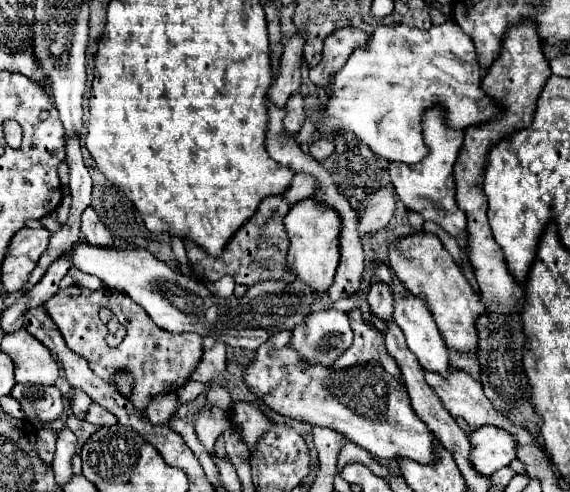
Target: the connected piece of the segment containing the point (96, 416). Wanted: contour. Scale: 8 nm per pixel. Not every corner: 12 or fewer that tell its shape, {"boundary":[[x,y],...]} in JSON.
{"boundary":[[91,404],[85,420],[97,426],[115,424],[115,414]]}

